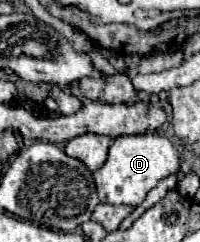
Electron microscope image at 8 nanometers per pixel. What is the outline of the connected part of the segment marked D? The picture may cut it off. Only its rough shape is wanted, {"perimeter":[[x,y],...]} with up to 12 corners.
{"perimeter":[[158,133],[114,139],[94,171],[102,203],[136,207],[180,171]]}

